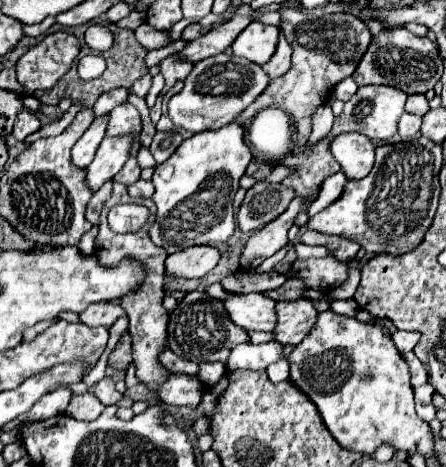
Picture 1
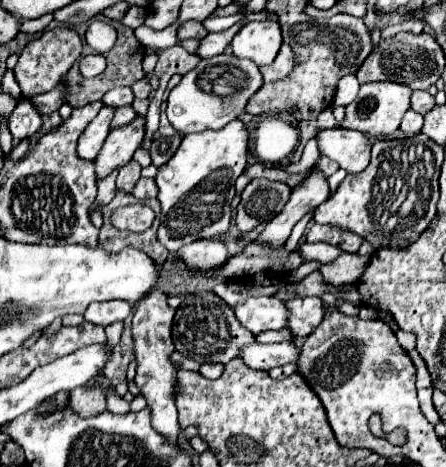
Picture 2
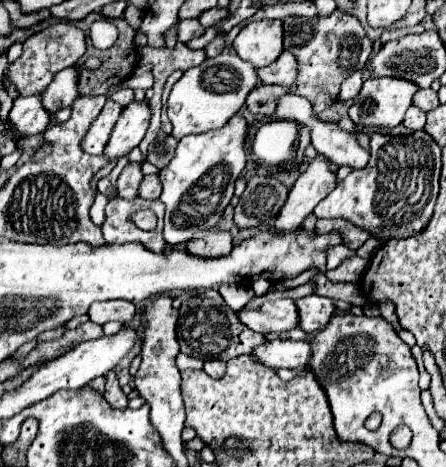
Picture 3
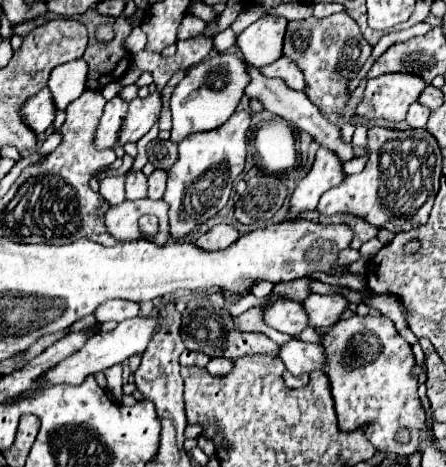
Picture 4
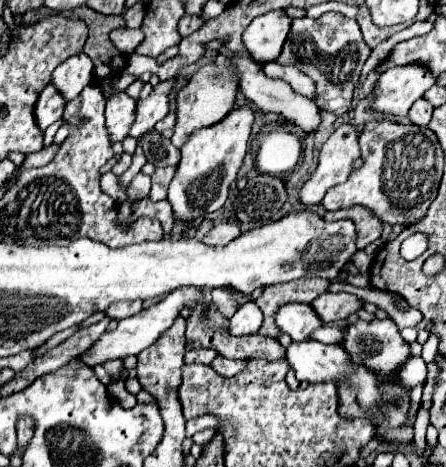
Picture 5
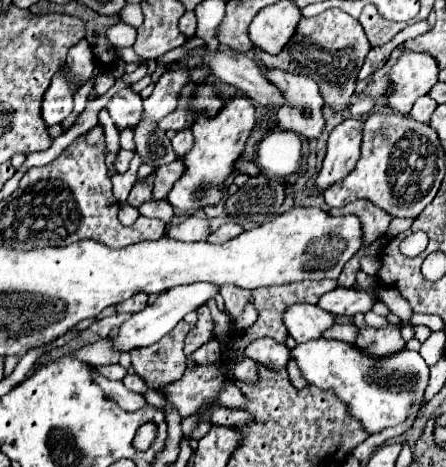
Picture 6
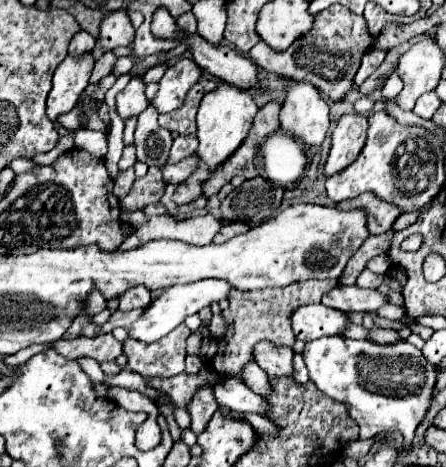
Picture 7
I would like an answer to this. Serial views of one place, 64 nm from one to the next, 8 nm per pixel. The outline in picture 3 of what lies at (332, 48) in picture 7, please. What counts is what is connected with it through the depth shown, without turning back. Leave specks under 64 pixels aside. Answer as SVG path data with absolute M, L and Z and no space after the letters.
M334 12L328 18L286 18L284 48L298 60L298 86L294 94L308 98L316 114L340 100L340 84L360 70L372 54L372 42L364 28L346 12Z

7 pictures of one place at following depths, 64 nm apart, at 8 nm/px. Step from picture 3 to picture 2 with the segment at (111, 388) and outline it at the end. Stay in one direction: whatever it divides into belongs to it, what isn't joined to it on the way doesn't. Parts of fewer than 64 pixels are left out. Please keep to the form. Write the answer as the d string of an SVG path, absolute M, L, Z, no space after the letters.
M110 384L110 388L108 388L108 392L106 392L106 402L108 402L108 410L114 412L114 414L124 414L124 412L130 410L128 402L116 392L116 388L114 388L112 384Z

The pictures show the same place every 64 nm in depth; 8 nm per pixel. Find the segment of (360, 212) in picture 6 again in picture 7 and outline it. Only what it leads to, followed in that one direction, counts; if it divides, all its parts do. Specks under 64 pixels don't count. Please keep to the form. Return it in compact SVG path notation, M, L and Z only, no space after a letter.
M364 192L352 200L344 200L338 204L342 210L350 208L366 208L368 210L368 230L370 234L382 234L392 228L394 220L402 214L396 204L380 200L378 196L372 196L372 192Z

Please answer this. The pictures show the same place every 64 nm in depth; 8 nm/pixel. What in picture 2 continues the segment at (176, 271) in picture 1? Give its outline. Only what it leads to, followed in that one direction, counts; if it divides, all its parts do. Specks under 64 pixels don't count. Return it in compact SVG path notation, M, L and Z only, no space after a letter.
M194 240L192 244L184 244L184 248L176 252L176 256L192 270L210 270L220 266L228 258L226 240Z

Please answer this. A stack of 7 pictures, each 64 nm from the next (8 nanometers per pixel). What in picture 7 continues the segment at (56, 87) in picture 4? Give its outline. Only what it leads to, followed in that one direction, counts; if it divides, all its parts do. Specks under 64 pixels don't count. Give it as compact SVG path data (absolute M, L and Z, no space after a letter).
M80 30L80 32L76 32L76 38L72 38L68 52L70 52L72 56L80 56L80 54L92 50L92 48L94 48L94 38L92 38L92 34L86 32L86 30Z

